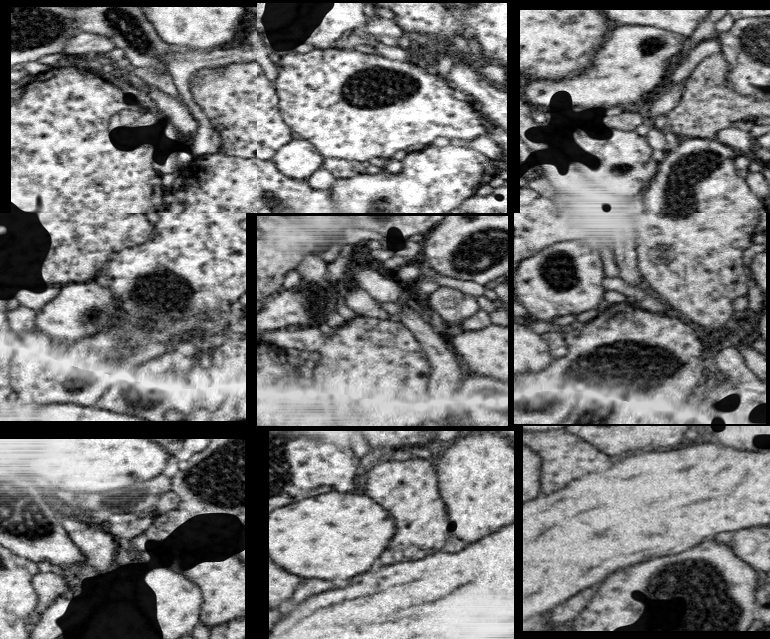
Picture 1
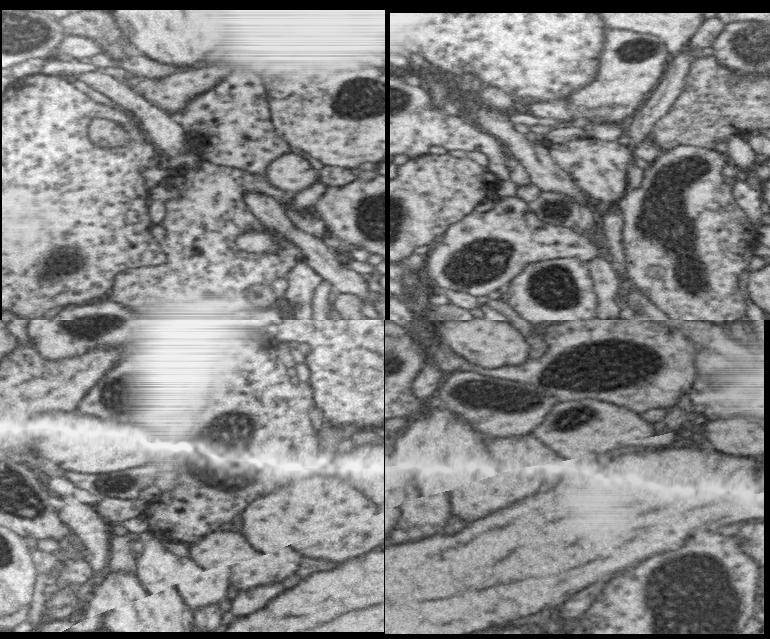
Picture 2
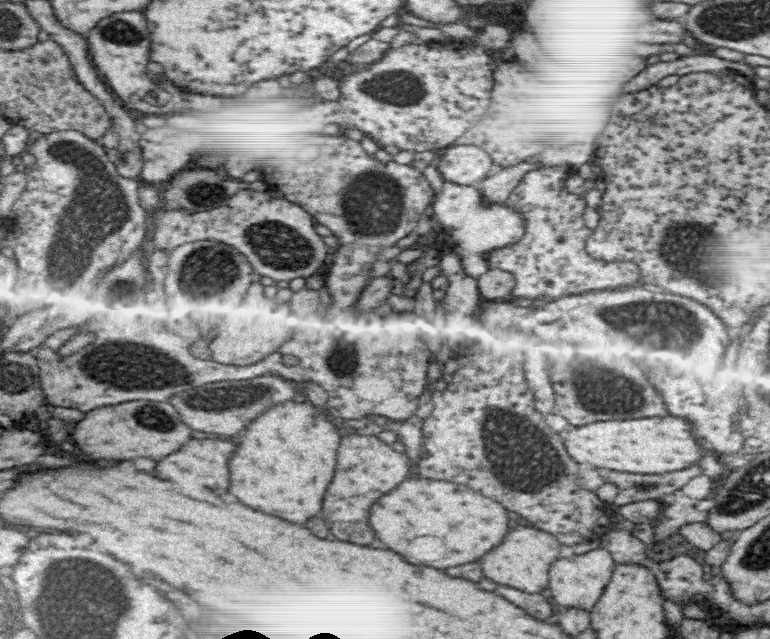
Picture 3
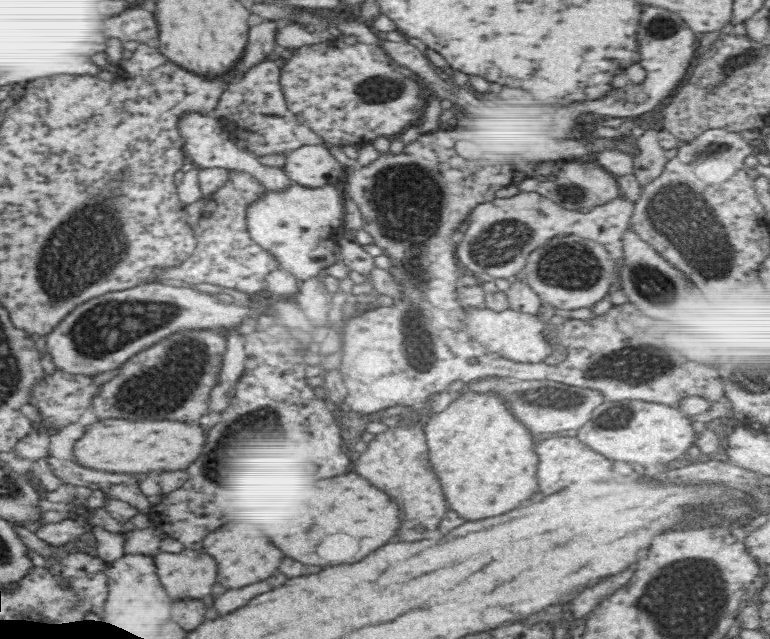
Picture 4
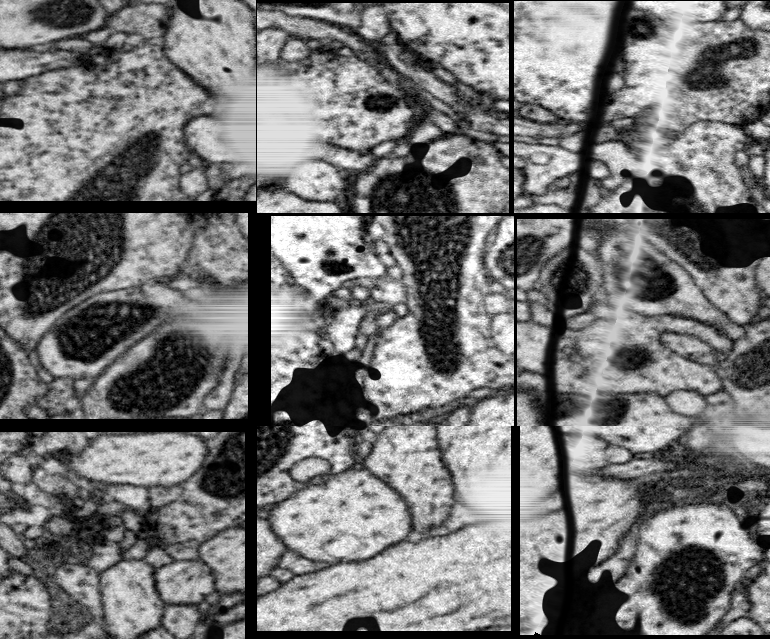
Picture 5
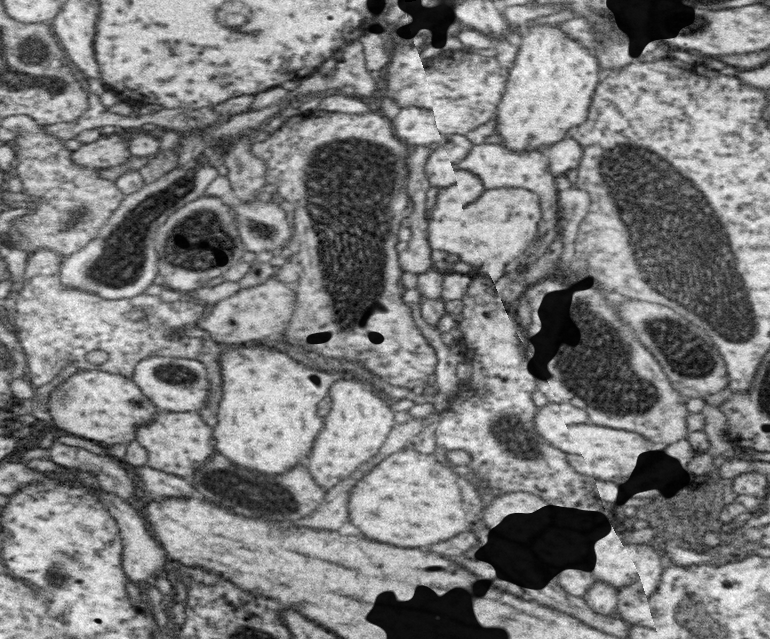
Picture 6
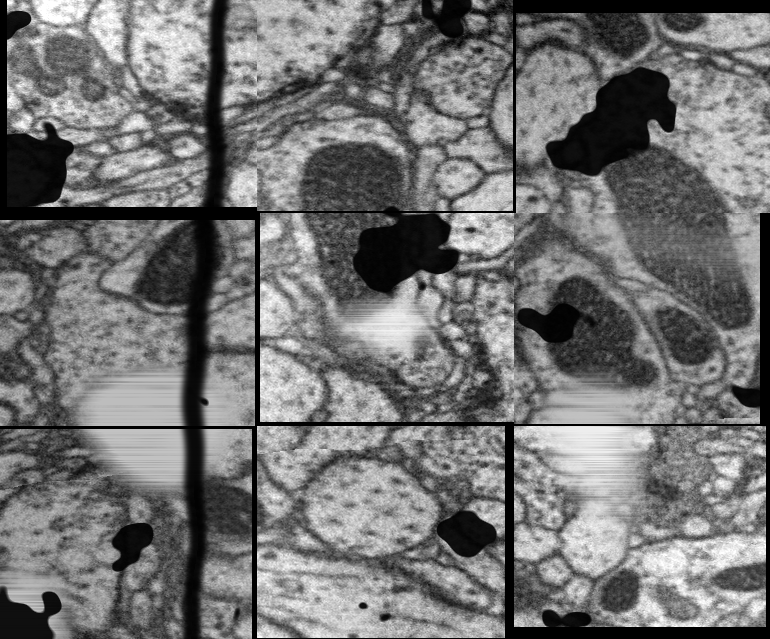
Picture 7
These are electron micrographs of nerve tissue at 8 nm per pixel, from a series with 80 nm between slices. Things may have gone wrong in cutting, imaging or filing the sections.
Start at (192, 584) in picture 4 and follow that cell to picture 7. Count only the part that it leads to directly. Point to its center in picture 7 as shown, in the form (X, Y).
(525, 543)

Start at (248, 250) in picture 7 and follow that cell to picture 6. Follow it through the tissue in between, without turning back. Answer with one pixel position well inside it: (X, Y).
(263, 226)

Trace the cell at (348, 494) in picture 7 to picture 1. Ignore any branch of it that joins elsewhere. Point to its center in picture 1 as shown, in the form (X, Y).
(333, 536)

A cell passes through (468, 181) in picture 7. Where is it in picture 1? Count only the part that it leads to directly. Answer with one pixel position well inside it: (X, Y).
(298, 160)

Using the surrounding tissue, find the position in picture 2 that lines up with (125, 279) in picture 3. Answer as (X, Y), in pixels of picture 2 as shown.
(635, 293)

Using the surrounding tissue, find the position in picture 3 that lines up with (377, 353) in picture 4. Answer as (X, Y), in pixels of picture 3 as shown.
(385, 351)

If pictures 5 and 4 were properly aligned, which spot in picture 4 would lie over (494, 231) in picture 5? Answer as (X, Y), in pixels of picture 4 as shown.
(471, 219)

